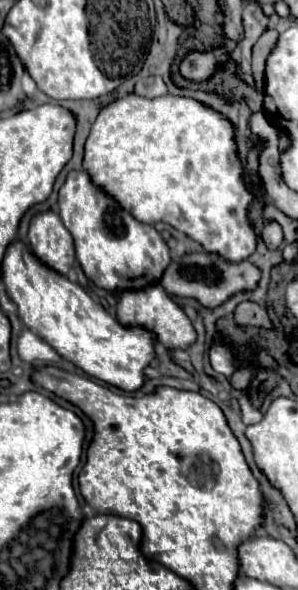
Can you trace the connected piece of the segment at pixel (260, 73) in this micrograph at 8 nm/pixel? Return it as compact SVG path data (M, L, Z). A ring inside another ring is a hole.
M267 29L253 47L253 77L255 77L255 85L259 93L263 93L265 89L265 63L277 43L277 37L279 33L275 29Z

